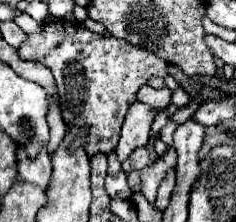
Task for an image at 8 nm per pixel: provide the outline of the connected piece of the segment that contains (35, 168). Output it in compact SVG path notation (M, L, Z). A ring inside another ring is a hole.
M19 148L17 166L19 166L19 180L21 182L33 182L41 190L49 188L49 180L51 180L53 168L51 168L51 158L47 156L45 148L39 152L39 156L35 160L29 160L25 150Z

